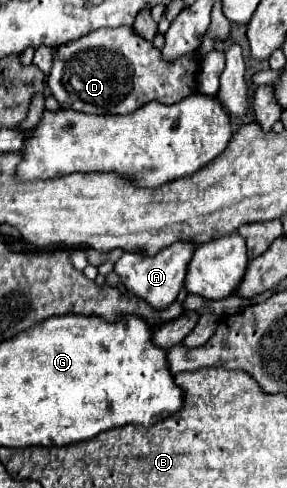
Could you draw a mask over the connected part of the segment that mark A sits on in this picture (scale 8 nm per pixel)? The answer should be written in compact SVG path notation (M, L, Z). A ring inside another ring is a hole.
M179 241L161 249L155 257L143 257L139 253L123 253L123 257L115 263L115 273L121 277L127 291L139 295L141 299L145 299L149 305L157 309L165 309L177 299L179 291L183 289L183 279L185 279L193 249L195 249L193 243Z

